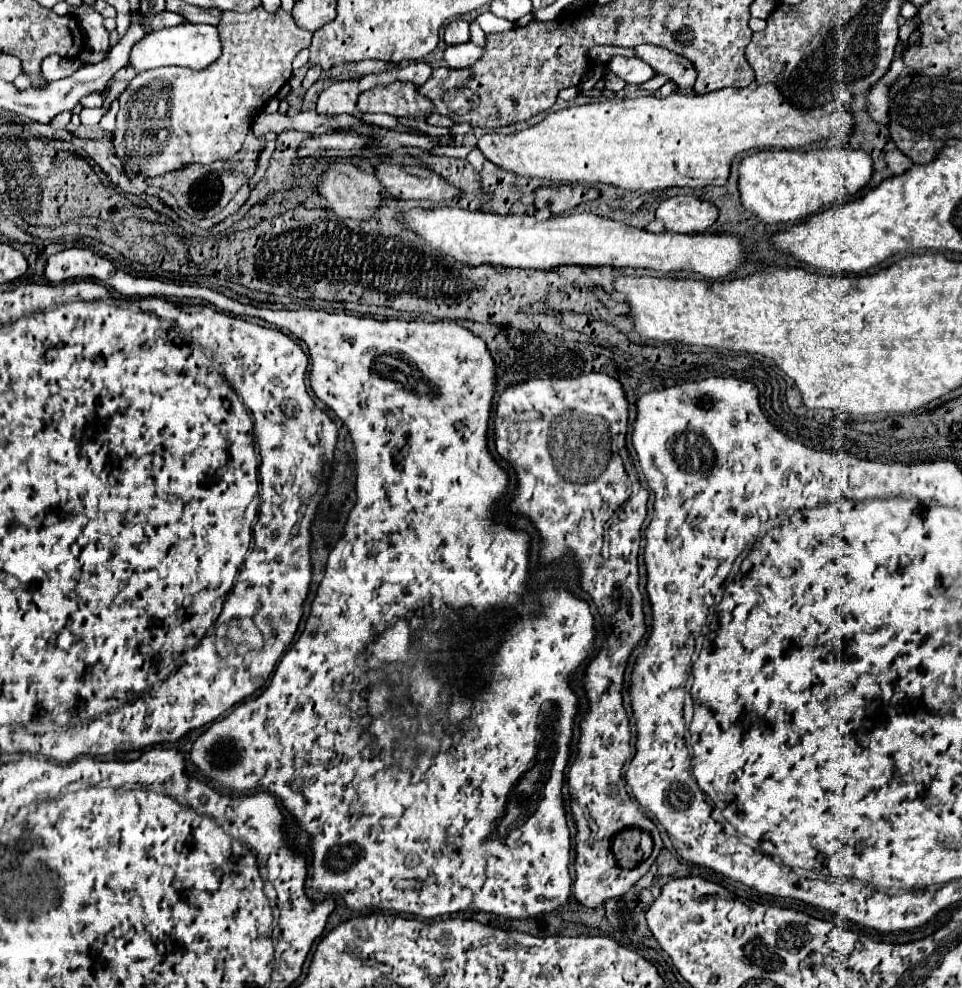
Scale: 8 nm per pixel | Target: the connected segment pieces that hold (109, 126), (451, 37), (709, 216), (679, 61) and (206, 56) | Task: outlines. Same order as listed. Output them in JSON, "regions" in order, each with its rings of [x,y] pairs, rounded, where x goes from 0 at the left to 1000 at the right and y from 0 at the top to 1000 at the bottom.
{"regions":[[[[120,100],[112,113],[105,120],[103,128],[105,131],[111,134],[116,134],[120,131],[121,126],[121,116],[124,112],[124,103],[123,100]]],[[[469,20],[460,28],[460,43],[463,45],[481,45],[488,40],[488,22],[483,20]]],[[[722,198],[695,200],[687,204],[681,215],[681,221],[691,227],[691,233],[708,237],[733,235],[745,223],[745,219],[747,215],[741,206]]],[[[666,45],[664,49],[658,51],[662,59],[673,63],[681,71],[681,75],[691,75],[698,83],[704,85],[706,91],[714,91],[716,95],[720,95],[725,71],[714,59],[689,51],[687,47],[675,47],[675,45]]],[[[188,24],[186,28],[165,28],[157,30],[136,49],[134,53],[134,67],[144,75],[149,71],[165,69],[165,67],[194,67],[201,71],[209,71],[223,63],[230,55],[230,43],[223,26],[217,24]]]]}

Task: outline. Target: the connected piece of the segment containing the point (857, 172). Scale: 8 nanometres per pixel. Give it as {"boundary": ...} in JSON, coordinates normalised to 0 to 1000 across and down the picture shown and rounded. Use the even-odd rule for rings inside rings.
{"boundary":[[[851,150],[851,152],[793,152],[772,160],[768,166],[768,196],[777,213],[781,213],[789,223],[797,227],[824,227],[845,219],[849,213],[876,205],[880,200],[895,192],[907,174],[907,162],[899,152],[885,150]]]}

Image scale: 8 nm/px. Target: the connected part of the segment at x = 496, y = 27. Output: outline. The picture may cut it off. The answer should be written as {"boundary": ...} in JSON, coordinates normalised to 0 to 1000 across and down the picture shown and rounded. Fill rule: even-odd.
{"boundary":[[[506,10],[506,12],[502,12],[502,14],[498,14],[494,20],[496,20],[496,24],[500,26],[500,30],[502,30],[504,34],[512,34],[512,32],[527,32],[527,30],[531,30],[531,28],[533,28],[533,24],[531,24],[531,22],[521,20],[521,18],[515,18],[508,10]]]}

